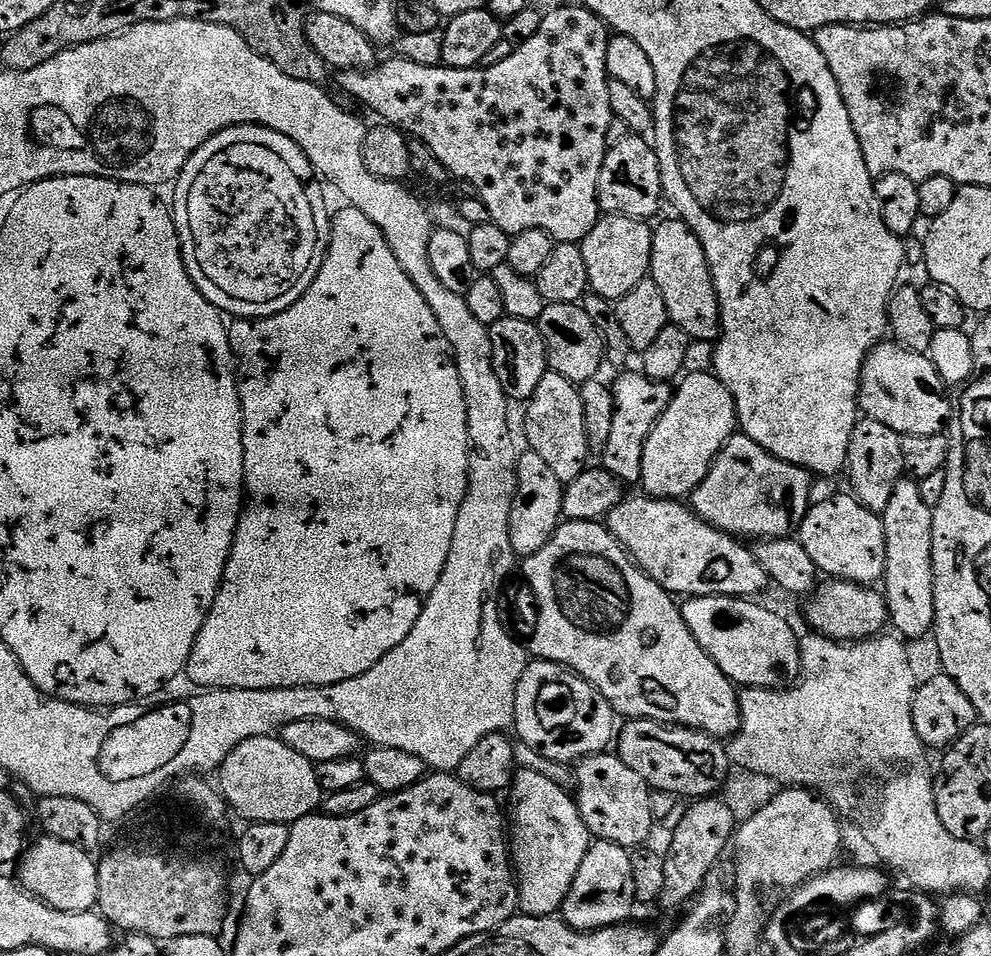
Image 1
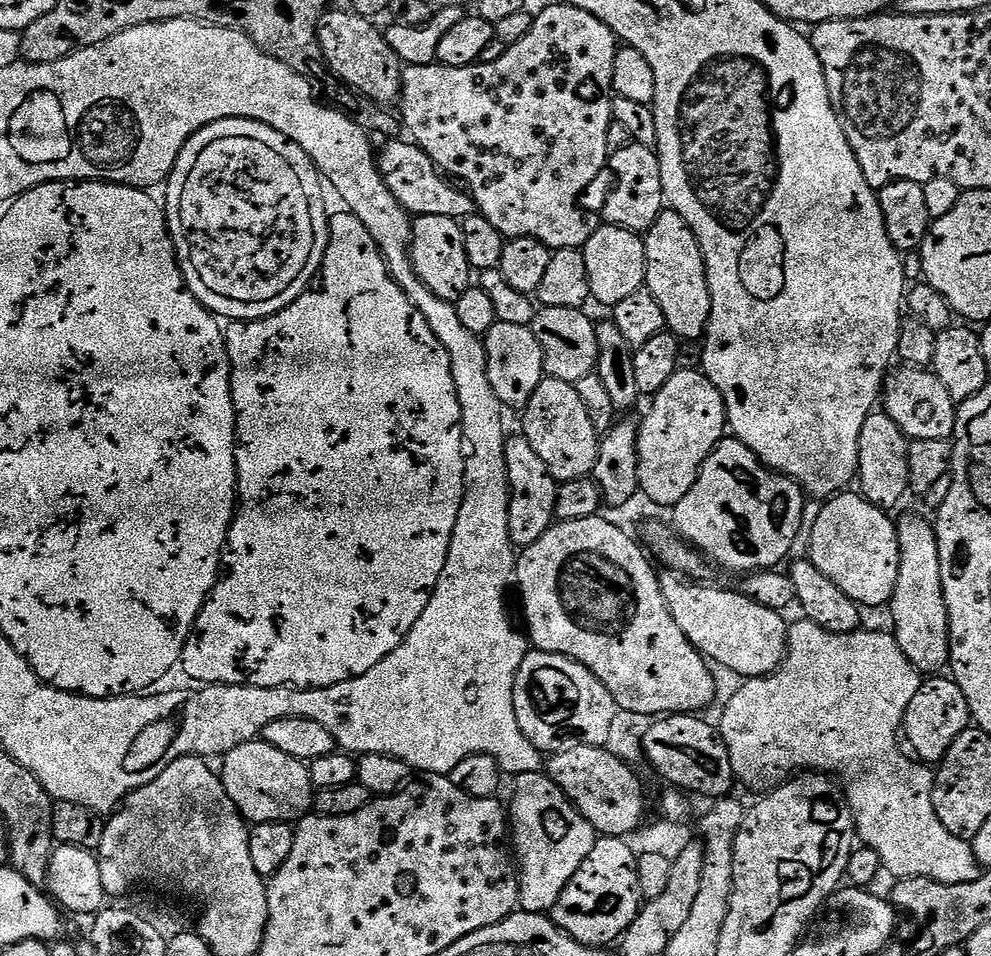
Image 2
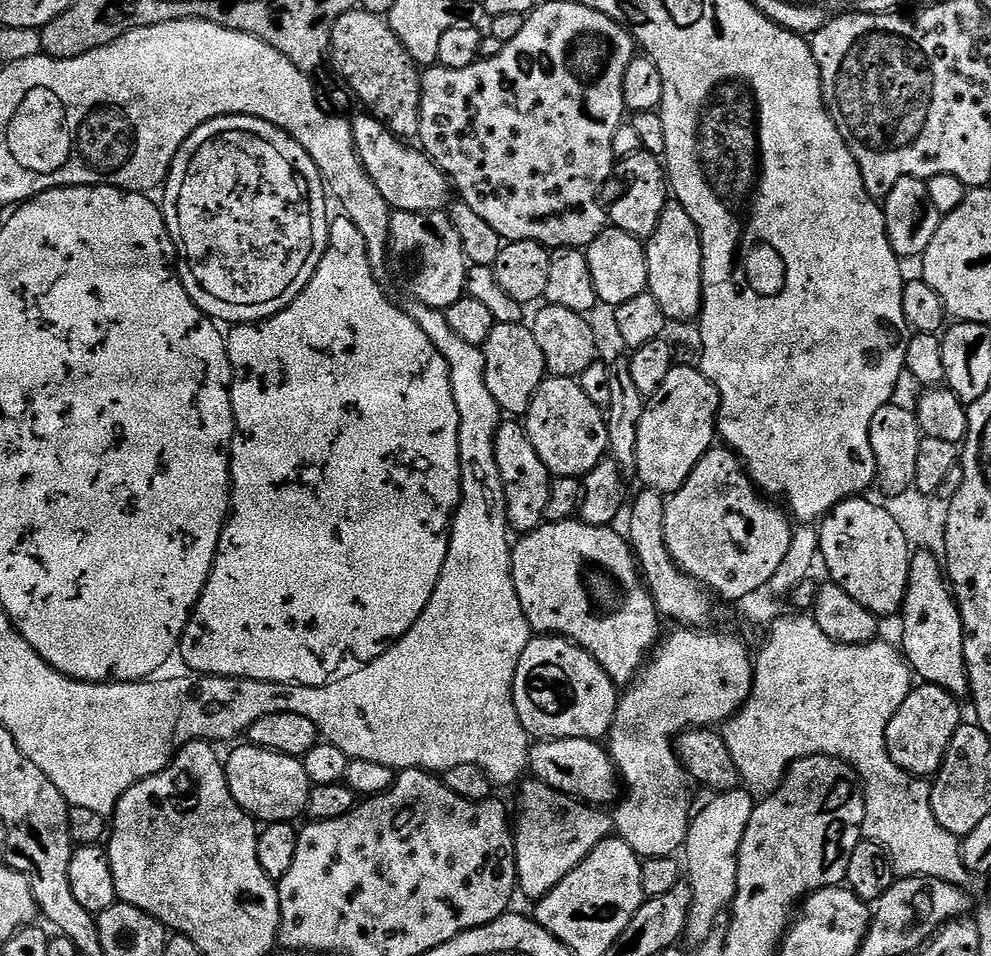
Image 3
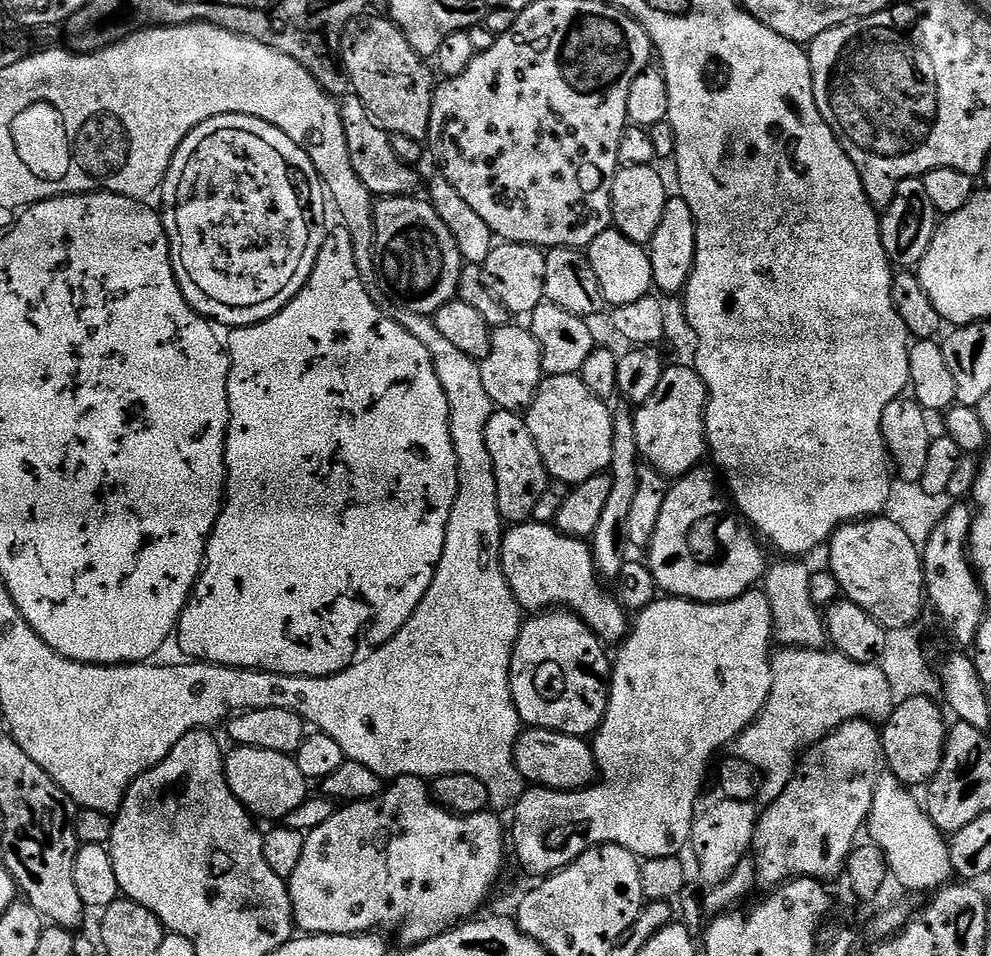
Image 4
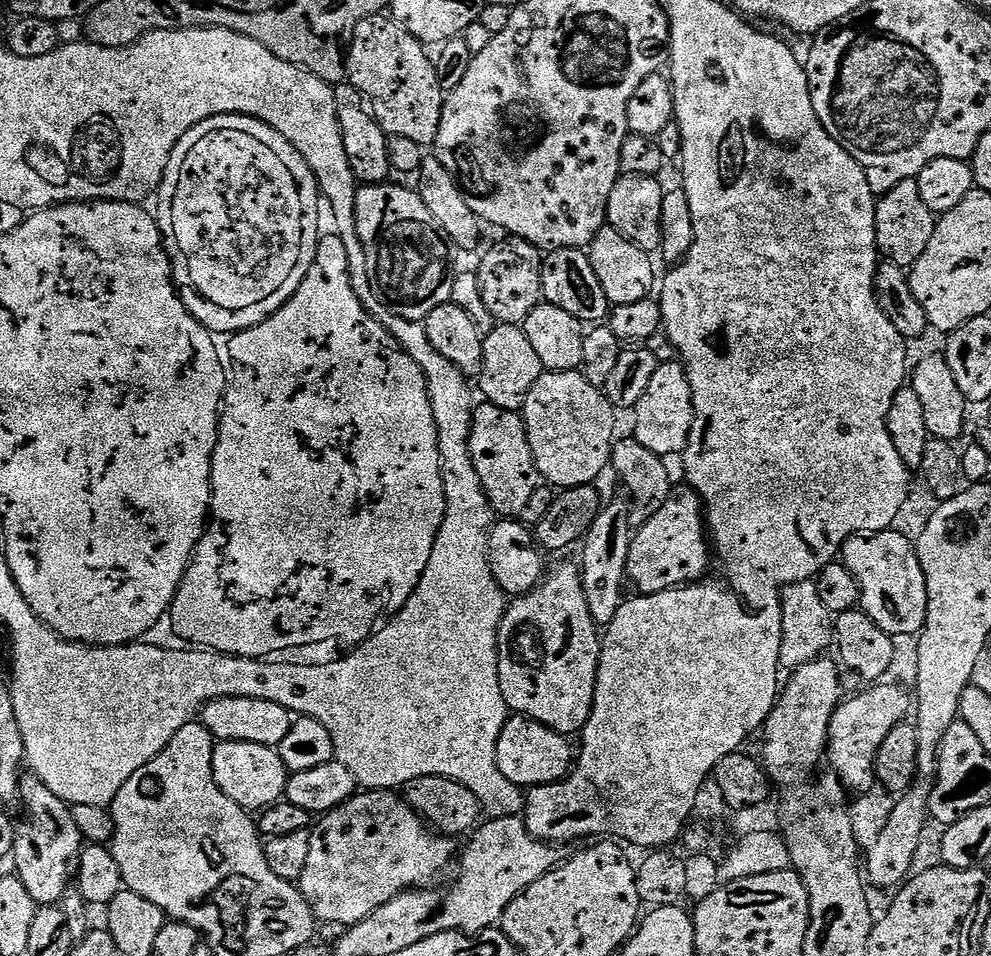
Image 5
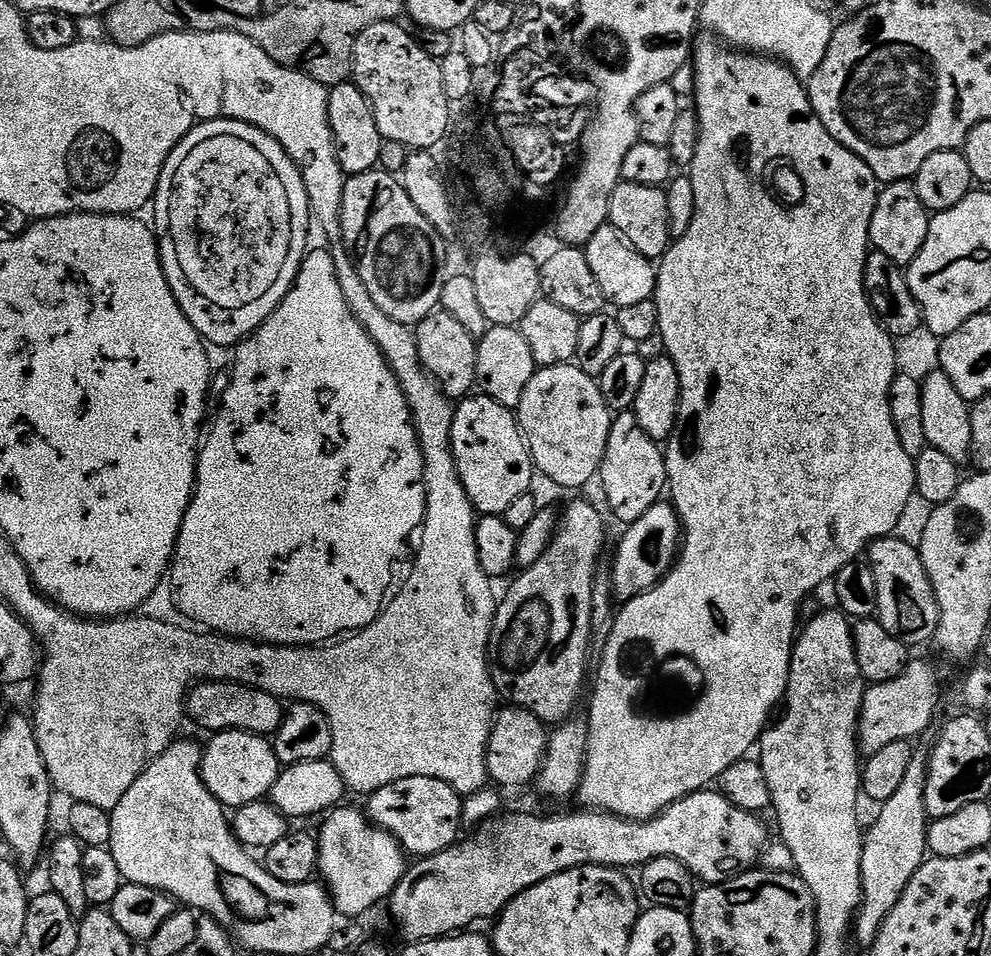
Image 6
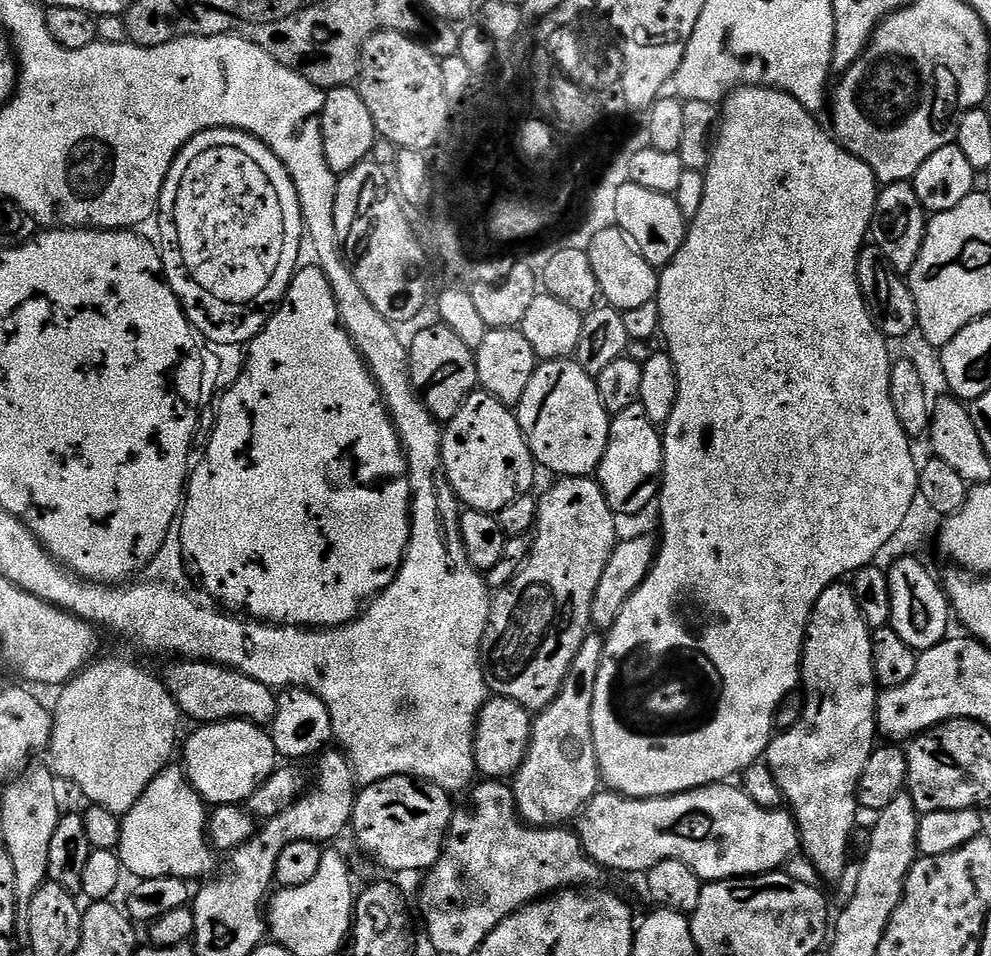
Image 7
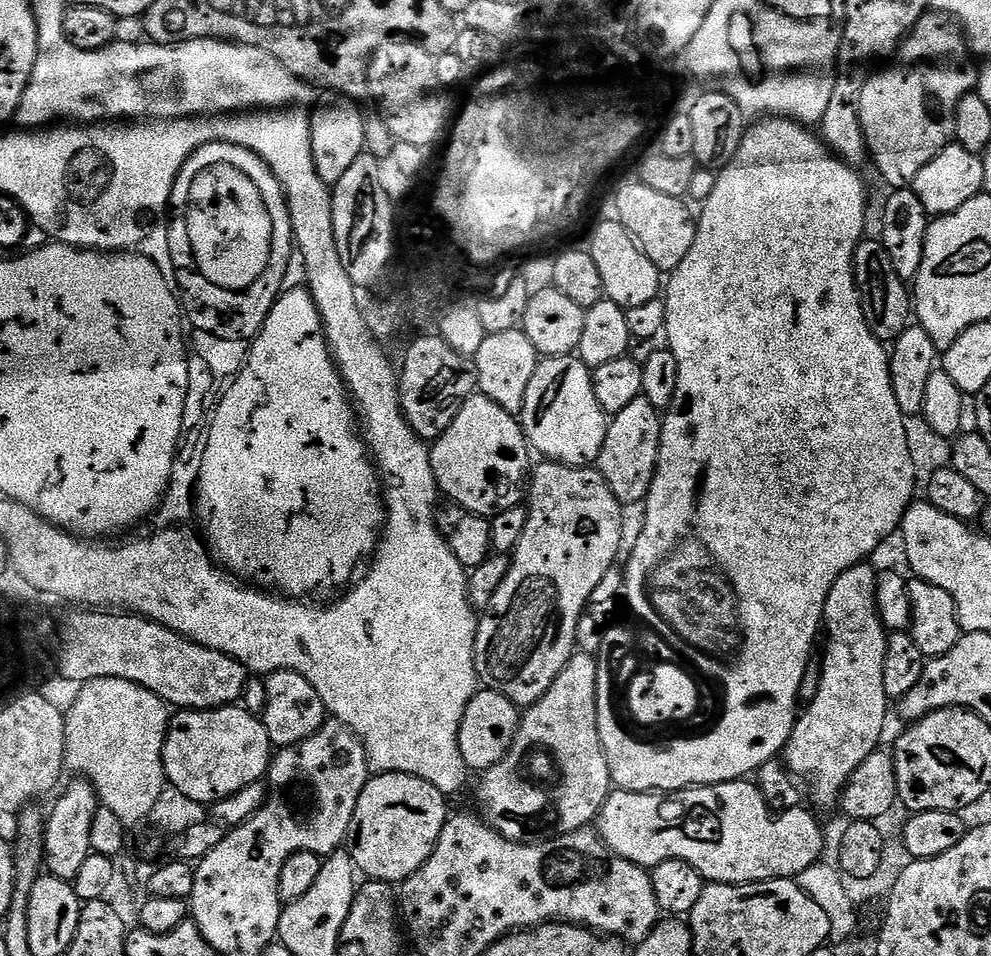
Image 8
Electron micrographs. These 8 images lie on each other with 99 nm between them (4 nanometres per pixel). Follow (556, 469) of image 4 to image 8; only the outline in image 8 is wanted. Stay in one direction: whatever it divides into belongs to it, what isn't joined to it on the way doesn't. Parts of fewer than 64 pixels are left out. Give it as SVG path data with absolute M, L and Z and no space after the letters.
M576 354L549 356L537 363L518 419L531 451L541 452L545 461L587 468L599 458L602 442L606 442L609 417L598 406L598 398L594 398L592 374L593 369L586 367Z

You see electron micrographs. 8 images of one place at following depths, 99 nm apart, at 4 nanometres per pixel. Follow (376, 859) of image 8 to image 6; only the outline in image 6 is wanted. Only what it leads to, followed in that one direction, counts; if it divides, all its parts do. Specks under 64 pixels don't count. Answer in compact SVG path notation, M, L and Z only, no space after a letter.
M402 778L402 782L382 786L382 790L371 793L367 800L368 819L385 828L409 857L433 856L453 847L461 839L464 800L460 793L438 778Z

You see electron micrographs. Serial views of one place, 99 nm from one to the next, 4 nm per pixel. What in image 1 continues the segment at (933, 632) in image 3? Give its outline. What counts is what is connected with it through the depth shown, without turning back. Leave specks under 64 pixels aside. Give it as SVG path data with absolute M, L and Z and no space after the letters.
M902 478L894 486L894 494L882 513L886 534L886 570L882 595L888 604L891 627L901 637L916 640L933 631L934 566L932 565L932 508L922 502L920 485L911 478Z

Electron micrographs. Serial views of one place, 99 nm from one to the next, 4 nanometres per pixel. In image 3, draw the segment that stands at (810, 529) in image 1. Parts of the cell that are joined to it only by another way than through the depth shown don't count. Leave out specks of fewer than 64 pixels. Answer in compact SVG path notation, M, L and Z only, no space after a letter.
M853 498L837 504L819 525L819 555L828 567L831 583L838 585L854 602L866 606L877 618L892 616L904 606L910 562L914 555L906 534L894 522L887 507L871 504L868 498Z

